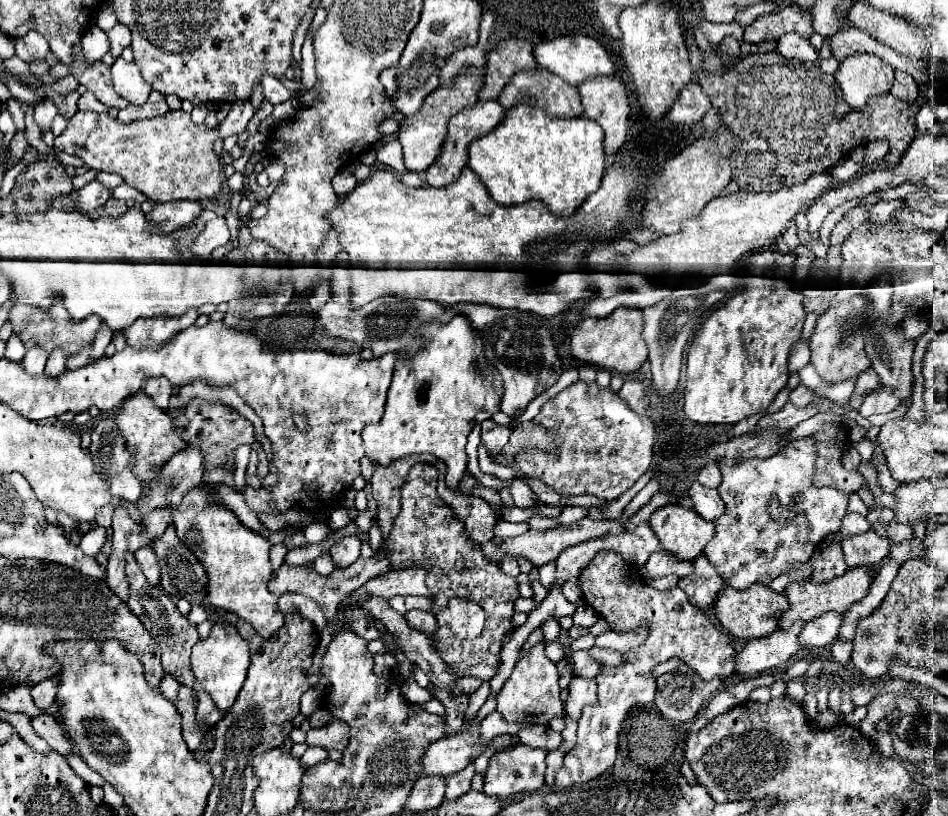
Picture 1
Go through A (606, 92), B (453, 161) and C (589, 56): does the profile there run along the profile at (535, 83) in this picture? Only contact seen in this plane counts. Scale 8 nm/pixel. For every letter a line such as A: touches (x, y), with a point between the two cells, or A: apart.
A: touches (580, 100)
B: touches (500, 104)
C: touches (557, 75)

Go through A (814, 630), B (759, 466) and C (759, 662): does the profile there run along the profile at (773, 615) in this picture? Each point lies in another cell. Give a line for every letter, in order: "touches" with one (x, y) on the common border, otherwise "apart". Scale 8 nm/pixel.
A: apart
B: touches (748, 586)
C: touches (763, 635)

